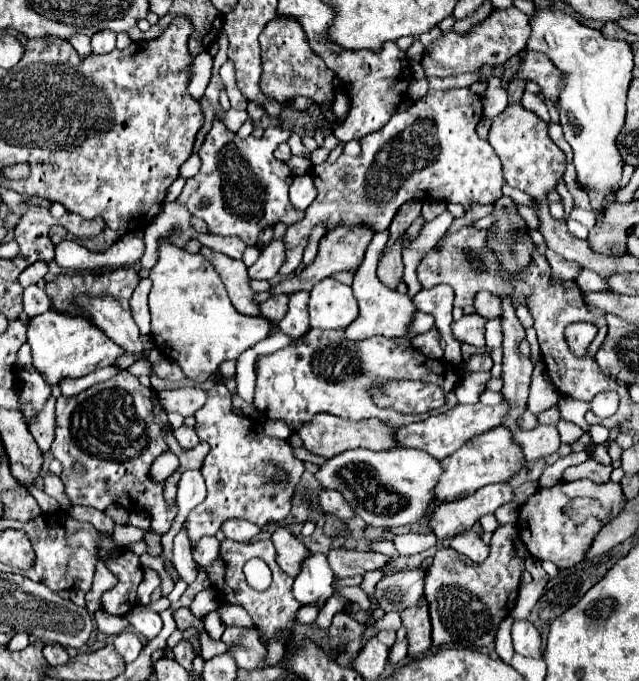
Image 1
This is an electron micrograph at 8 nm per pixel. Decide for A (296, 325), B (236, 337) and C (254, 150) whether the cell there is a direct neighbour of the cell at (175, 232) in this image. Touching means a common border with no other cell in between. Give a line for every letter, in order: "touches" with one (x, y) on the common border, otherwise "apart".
A: apart
B: touches (158, 249)
C: touches (185, 206)

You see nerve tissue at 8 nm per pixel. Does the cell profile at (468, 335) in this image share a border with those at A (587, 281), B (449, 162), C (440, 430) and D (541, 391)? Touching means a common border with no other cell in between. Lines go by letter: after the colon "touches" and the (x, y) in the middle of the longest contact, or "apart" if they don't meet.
A: apart
B: apart
C: apart
D: apart

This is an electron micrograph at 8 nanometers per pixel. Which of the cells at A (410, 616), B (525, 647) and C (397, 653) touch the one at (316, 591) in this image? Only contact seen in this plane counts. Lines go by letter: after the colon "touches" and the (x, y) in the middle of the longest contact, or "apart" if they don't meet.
A: apart
B: apart
C: apart

